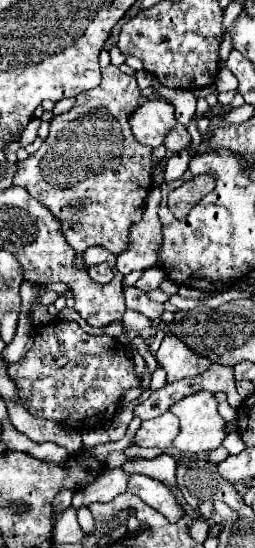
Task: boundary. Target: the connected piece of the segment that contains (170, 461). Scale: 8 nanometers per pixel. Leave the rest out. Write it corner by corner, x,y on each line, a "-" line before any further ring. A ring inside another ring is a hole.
161,454
153,460
133,458
133,460
123,464
123,470
131,472
131,474
145,474
145,476
151,476
155,480
161,480
167,486
173,486
173,484
177,484
175,482
175,466
177,466
175,458

